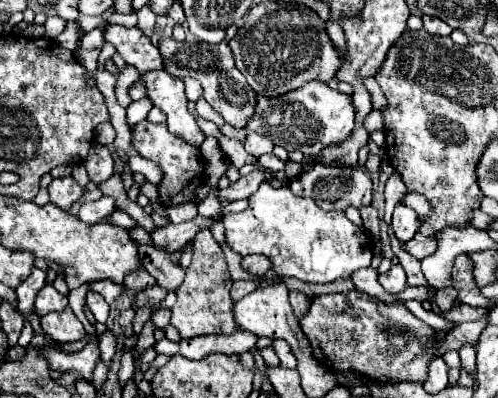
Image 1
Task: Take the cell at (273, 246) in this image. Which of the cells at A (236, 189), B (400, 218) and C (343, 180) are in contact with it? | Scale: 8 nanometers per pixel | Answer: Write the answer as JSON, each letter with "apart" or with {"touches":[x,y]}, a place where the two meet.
{"A":{"touches":[256,190]},"B":"apart","C":{"touches":[314,201]}}

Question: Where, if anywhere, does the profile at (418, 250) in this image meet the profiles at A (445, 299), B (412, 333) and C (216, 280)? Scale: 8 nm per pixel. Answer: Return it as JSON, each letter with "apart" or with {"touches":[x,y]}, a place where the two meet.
{"A":"apart","B":"apart","C":"apart"}

